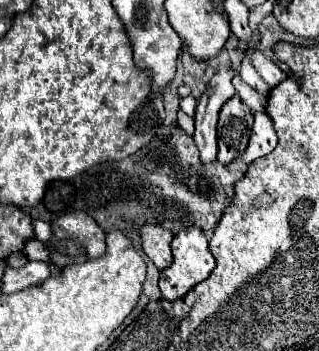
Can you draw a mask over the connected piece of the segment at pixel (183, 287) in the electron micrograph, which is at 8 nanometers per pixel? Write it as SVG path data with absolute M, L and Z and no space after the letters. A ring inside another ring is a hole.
M187 226L175 234L171 250L173 264L161 270L159 288L163 298L177 300L183 298L195 284L209 278L215 268L215 260L199 226Z

